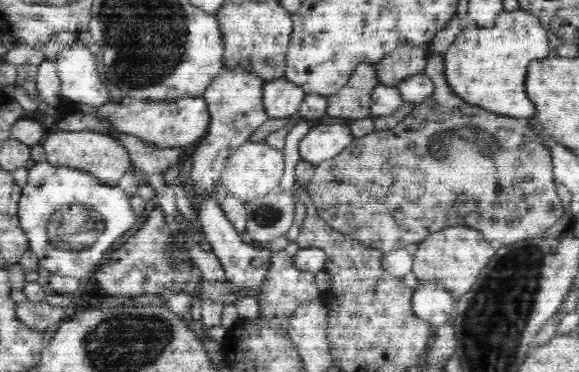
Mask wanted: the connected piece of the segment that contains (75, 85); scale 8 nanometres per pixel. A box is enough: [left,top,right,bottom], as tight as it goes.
[56,41,109,107]

